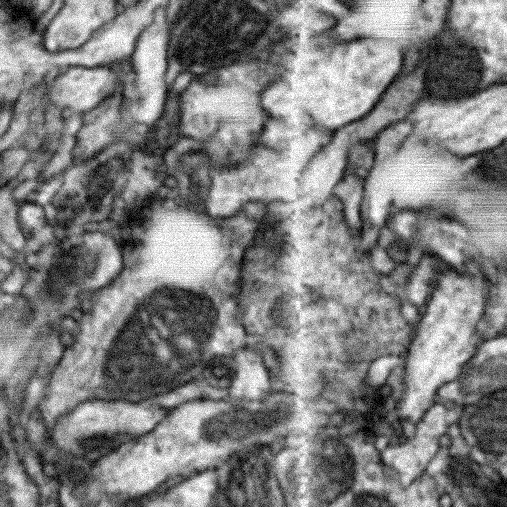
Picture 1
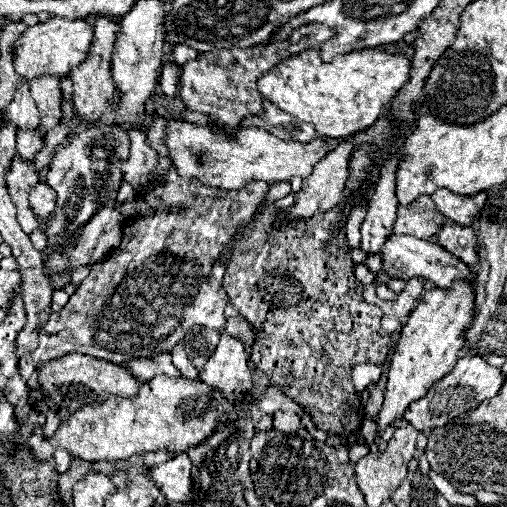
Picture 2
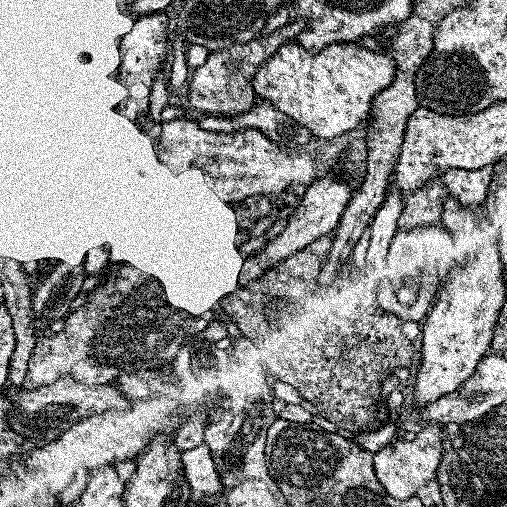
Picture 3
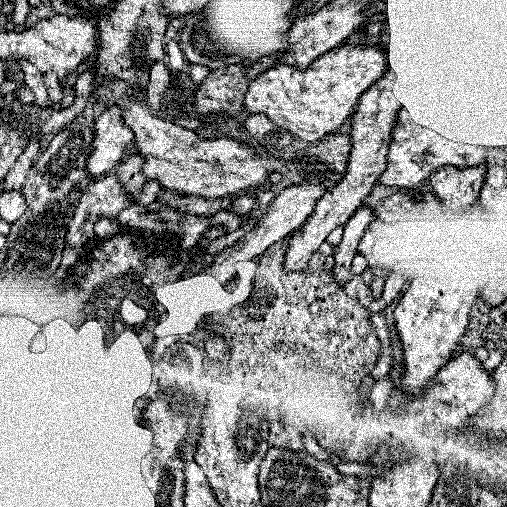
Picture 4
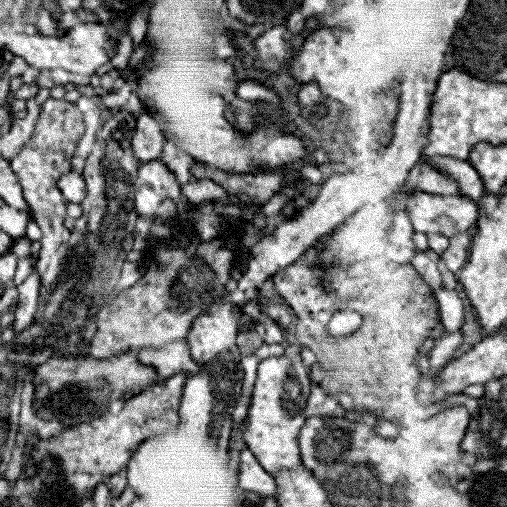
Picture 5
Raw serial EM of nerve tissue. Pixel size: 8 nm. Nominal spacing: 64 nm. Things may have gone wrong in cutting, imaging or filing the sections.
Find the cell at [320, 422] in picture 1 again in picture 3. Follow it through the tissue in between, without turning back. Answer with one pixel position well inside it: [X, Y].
[293, 413]

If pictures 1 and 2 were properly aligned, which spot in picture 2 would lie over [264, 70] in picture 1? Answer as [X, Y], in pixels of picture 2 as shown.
[263, 57]

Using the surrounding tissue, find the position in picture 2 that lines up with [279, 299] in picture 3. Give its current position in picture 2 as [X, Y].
[274, 275]

